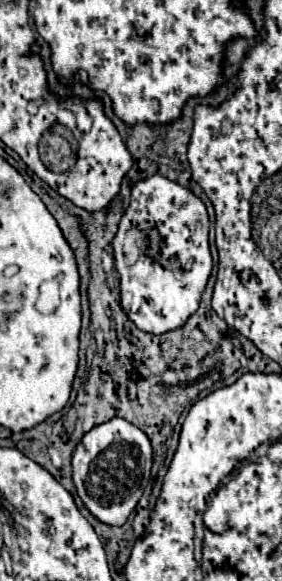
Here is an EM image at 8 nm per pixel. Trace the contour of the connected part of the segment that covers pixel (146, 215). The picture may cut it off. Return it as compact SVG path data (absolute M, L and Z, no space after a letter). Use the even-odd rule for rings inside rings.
M150 176L132 186L130 206L126 208L116 238L112 242L116 270L120 274L120 304L128 318L144 332L164 334L186 324L186 320L198 310L200 296L206 288L208 276L212 272L212 254L208 246L208 214L200 198L190 190L182 188L178 182L172 182L164 176ZM138 226L154 228L160 232L160 250L162 258L176 258L178 264L164 266L156 260L140 254L138 258L126 258L124 238L128 230Z

